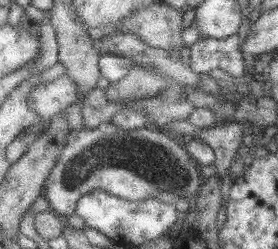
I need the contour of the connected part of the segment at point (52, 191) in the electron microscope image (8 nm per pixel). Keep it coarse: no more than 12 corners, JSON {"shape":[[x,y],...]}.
{"shape":[[70,130],[45,182],[71,216],[88,191],[176,204],[202,188],[164,130]]}

